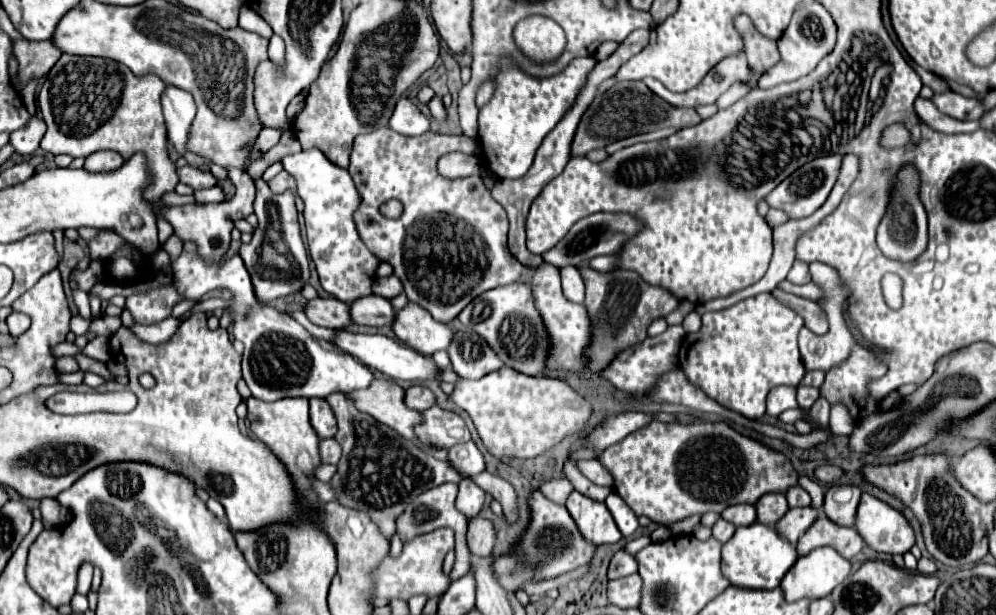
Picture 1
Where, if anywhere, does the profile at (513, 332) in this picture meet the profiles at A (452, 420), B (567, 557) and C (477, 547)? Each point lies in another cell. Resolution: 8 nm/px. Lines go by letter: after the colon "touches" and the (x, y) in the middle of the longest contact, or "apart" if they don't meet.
A: apart
B: apart
C: apart

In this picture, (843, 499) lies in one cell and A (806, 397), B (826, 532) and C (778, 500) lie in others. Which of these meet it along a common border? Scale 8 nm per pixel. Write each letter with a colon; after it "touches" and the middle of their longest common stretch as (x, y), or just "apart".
A: apart
B: touches (836, 522)
C: apart

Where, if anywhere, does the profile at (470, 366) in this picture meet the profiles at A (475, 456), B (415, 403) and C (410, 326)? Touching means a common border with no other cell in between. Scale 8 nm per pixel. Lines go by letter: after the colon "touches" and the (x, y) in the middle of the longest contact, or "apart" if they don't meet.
A: apart
B: apart
C: touches (452, 340)

